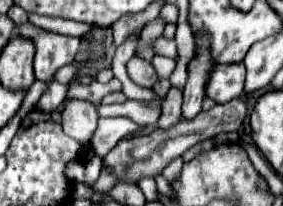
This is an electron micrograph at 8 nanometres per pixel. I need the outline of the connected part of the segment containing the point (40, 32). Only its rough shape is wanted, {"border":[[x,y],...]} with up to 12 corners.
{"border":[[19,26],[31,38],[35,78],[51,80],[55,70],[71,64],[81,38]]}

